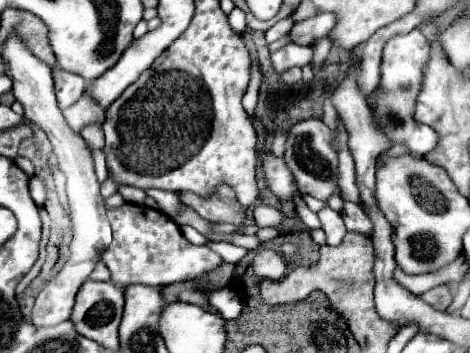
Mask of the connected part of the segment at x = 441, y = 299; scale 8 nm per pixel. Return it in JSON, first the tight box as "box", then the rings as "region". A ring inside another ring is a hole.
{"box":[421,286,453,310],"region":[[[437,286],[437,288],[421,294],[421,298],[423,298],[429,306],[433,306],[435,310],[447,310],[447,306],[449,306],[451,300],[453,300],[449,286]]]}

